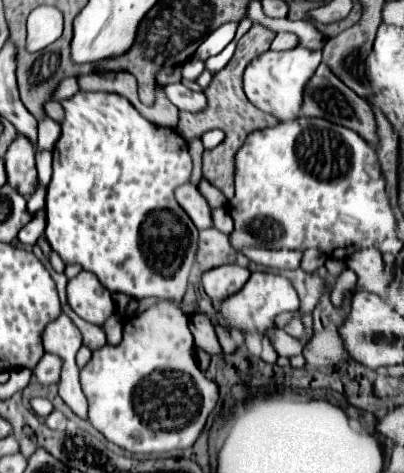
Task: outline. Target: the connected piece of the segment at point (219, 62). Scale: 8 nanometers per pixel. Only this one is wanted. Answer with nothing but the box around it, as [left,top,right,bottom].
[206,42,236,72]

